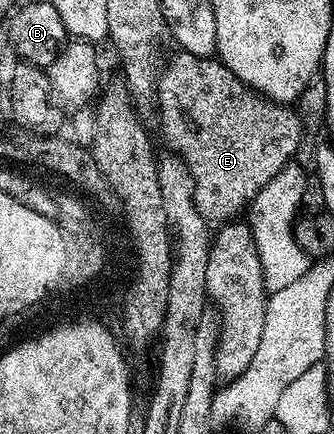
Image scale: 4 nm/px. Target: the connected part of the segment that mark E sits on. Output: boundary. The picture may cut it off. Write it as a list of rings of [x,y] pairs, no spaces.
[[[181,51],[175,54],[165,62],[164,80],[156,97],[162,137],[170,148],[167,150],[181,160],[194,179],[194,202],[200,215],[210,223],[229,223],[277,172],[295,160],[294,152],[302,145],[302,121],[294,107],[263,97],[214,57],[197,57]]]

